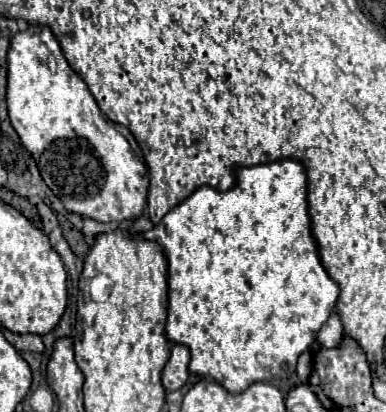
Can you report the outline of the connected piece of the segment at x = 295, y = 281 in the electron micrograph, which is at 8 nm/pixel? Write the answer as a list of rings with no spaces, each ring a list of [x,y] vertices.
[[[277,160],[269,164],[259,164],[259,166],[249,166],[249,168],[239,168],[237,178],[241,178],[241,184],[231,188],[229,192],[219,192],[211,186],[201,186],[197,188],[189,198],[185,198],[179,206],[175,206],[171,212],[167,212],[153,230],[139,234],[141,238],[155,240],[163,246],[169,270],[169,314],[167,314],[167,324],[165,324],[165,336],[169,342],[183,344],[191,352],[191,362],[189,362],[189,372],[197,376],[209,376],[217,384],[221,384],[227,392],[231,394],[241,394],[245,392],[253,382],[261,380],[273,380],[273,378],[289,378],[297,370],[297,360],[303,352],[309,350],[309,346],[317,340],[319,328],[327,322],[331,316],[339,288],[337,284],[329,278],[325,268],[321,266],[319,254],[315,240],[311,236],[311,226],[309,226],[309,214],[307,214],[307,176],[305,170],[299,162],[295,160]]]

